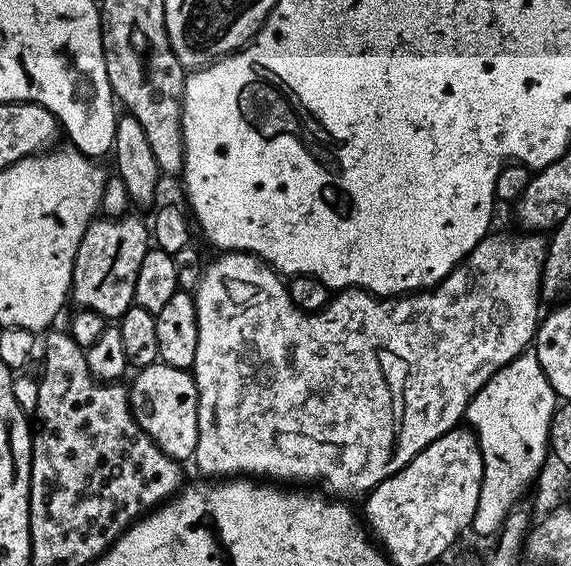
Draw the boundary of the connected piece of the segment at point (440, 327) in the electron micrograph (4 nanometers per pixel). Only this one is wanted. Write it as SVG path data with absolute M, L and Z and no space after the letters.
M495 233L485 235L482 241L478 241L478 245L474 245L471 253L442 282L436 284L431 289L413 291L407 295L398 295L395 297L377 297L371 295L368 291L361 291L358 287L349 287L347 289L337 290L329 298L328 304L320 308L319 311L303 311L301 307L296 307L294 301L288 296L285 280L277 272L273 271L263 259L258 259L255 255L249 255L246 251L229 251L227 253L217 254L217 259L205 269L204 276L200 279L200 284L197 285L196 291L194 290L196 316L198 317L198 349L194 349L194 361L190 370L192 379L196 382L196 388L198 389L198 445L196 446L194 464L196 463L197 469L204 474L201 476L259 477L264 481L279 481L284 485L316 485L312 483L325 483L329 487L327 490L333 496L348 497L344 495L359 495L360 497L370 492L373 487L378 486L382 480L389 478L392 474L398 473L420 450L426 449L432 441L442 437L447 431L457 426L465 418L468 410L468 401L476 396L478 389L482 389L482 385L486 385L486 381L490 381L490 377L494 377L494 373L498 373L498 369L502 369L510 361L514 361L520 355L525 354L529 350L530 344L535 340L538 320L542 315L542 310L540 311L540 299L542 300L540 275L544 271L546 239L540 233L520 234L524 235L495 235Z

